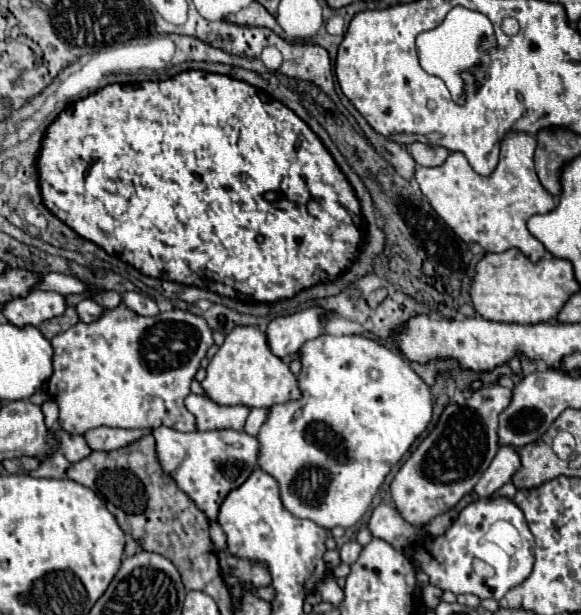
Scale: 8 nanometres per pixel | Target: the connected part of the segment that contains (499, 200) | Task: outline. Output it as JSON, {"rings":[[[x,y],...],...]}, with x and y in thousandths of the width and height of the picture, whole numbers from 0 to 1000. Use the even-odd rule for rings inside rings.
{"rings":[[[873,218],[869,228],[862,231],[862,257],[855,267],[855,276],[845,286],[824,286],[807,263],[800,260],[800,254],[793,247],[780,247],[762,270],[752,273],[725,273],[718,270],[714,276],[714,293],[725,302],[728,319],[735,319],[738,332],[745,335],[745,341],[762,354],[762,361],[797,390],[797,393],[818,393],[824,400],[831,400],[838,410],[869,410],[876,403],[890,403],[897,407],[910,423],[928,426],[938,416],[938,400],[907,374],[907,358],[921,348],[941,348],[948,345],[959,332],[955,322],[935,306],[935,299],[924,293],[924,280],[921,280],[921,241],[924,241],[924,228],[921,221],[910,218]]]}

